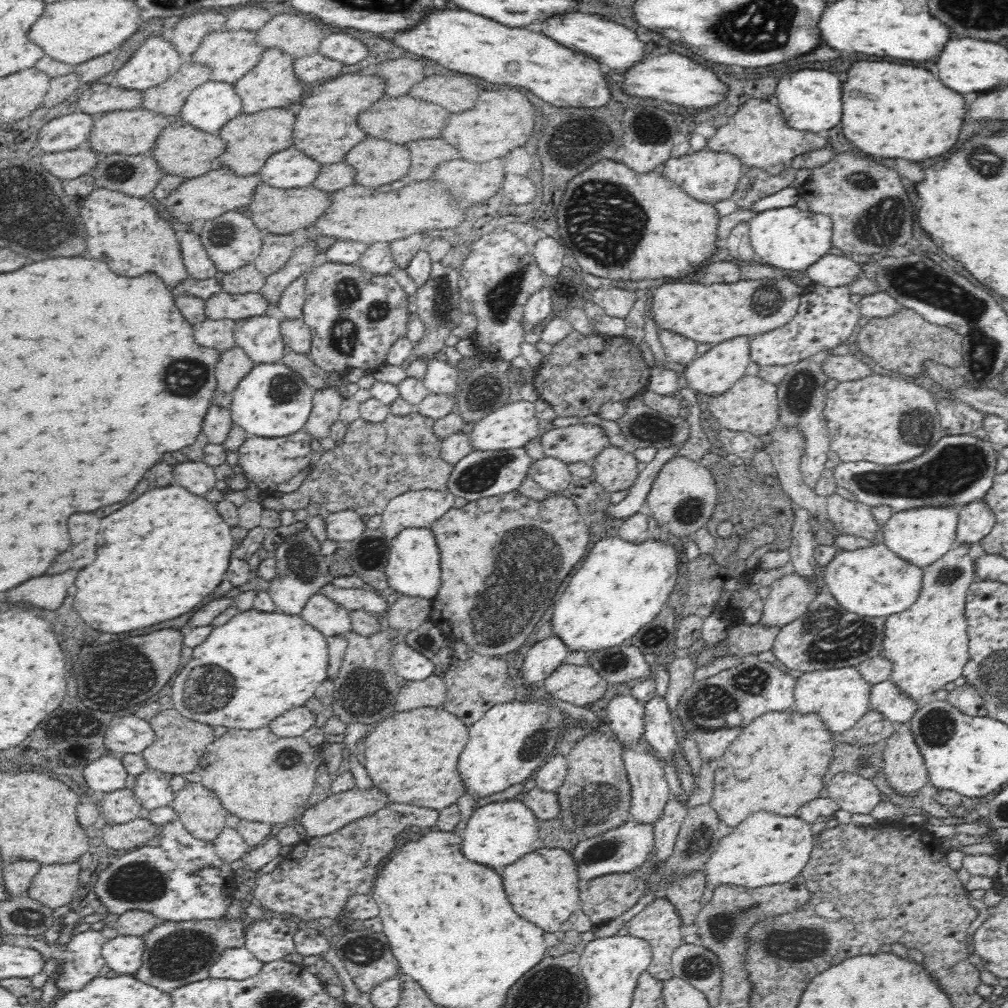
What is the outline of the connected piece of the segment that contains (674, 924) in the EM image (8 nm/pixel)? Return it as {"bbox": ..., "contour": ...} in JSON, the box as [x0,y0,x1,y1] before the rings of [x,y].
{"bbox":[627,898,685,981],"contour":[[[667,898],[656,899],[628,921],[627,926],[628,935],[633,936],[633,938],[640,938],[644,942],[650,944],[652,961],[650,967],[647,969],[649,976],[661,981],[673,978],[672,958],[674,950],[677,950],[682,944],[685,944],[682,932],[680,932],[680,917],[678,917],[674,905],[672,905]]]}

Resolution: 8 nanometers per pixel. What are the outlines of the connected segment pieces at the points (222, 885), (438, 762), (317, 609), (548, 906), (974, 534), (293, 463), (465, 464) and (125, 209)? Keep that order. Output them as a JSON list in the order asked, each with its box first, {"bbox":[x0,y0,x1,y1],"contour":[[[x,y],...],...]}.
[{"bbox":[93,819,237,922],"contour":[[[178,819],[161,826],[159,836],[158,845],[144,845],[132,852],[126,852],[104,872],[100,872],[100,878],[93,887],[93,894],[106,906],[108,914],[120,916],[128,911],[141,910],[162,919],[162,922],[201,921],[224,917],[234,898],[232,891],[237,884],[237,873],[232,871],[230,863],[216,854],[213,843],[192,836]]]},{"bbox":[364,707,469,808],"contour":[[[422,707],[394,714],[382,724],[377,722],[371,734],[365,738],[364,764],[373,786],[386,793],[388,804],[408,804],[416,807],[446,808],[454,805],[465,794],[462,777],[458,774],[458,758],[469,740],[469,727],[462,719],[447,713],[442,708]]]},{"bbox":[300,594,353,638],"contour":[[[322,594],[312,596],[300,615],[326,638],[345,636],[353,630],[349,611]]]},{"bbox":[502,845,583,933],"contour":[[[537,845],[531,853],[525,854],[520,860],[514,861],[514,864],[506,866],[502,870],[502,886],[514,912],[523,919],[528,920],[528,922],[540,927],[544,933],[560,931],[560,924],[564,924],[566,920],[569,920],[570,916],[575,916],[576,912],[580,911],[579,895],[583,885],[578,880],[576,863],[572,859],[571,851]]]},{"bbox":[956,500,995,547],"contour":[[[976,500],[968,506],[958,508],[956,544],[968,547],[979,544],[982,538],[992,532],[995,523],[995,515],[984,500]]]},{"bbox":[238,429,313,491],"contour":[[[304,429],[285,437],[273,439],[248,436],[238,450],[240,453],[239,466],[258,489],[261,491],[275,490],[278,484],[289,481],[310,465],[312,440],[313,438]]]},{"bbox":[448,447,534,502],"contour":[[[525,447],[508,449],[498,452],[473,451],[466,458],[462,458],[456,466],[448,482],[448,491],[458,498],[466,498],[468,502],[479,498],[492,498],[510,492],[518,492],[529,477],[529,470],[534,461],[527,454]]]},{"bbox":[80,186,190,288],"contour":[[[96,186],[80,202],[88,254],[92,258],[104,260],[118,276],[136,278],[140,274],[152,272],[172,288],[190,277],[183,263],[177,231],[148,200]]]}]

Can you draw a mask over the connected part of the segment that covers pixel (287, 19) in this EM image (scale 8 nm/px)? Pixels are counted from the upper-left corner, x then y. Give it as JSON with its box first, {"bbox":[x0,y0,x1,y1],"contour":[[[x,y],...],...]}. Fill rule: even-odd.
{"bbox":[256,14,332,59],"contour":[[[274,14],[274,18],[256,32],[256,43],[266,49],[278,48],[294,59],[318,53],[322,40],[332,31],[322,30],[316,21],[296,14]]]}

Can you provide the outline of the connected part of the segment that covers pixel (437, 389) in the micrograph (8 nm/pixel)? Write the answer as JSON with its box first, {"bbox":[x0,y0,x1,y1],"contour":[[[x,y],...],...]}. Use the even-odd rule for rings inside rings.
{"bbox":[422,356,460,395],"contour":[[[436,356],[427,360],[429,362],[422,380],[430,394],[454,395],[459,387],[460,372],[443,357]]]}

